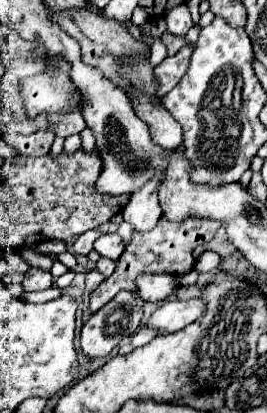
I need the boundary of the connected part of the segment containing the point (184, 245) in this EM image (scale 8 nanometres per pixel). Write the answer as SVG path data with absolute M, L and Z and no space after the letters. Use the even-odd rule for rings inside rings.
M159 219L159 225L149 231L149 233L133 233L133 239L129 241L129 245L125 247L123 255L119 257L117 261L117 267L115 267L115 273L105 279L93 293L91 293L91 313L99 311L105 303L109 303L119 291L123 289L129 289L129 291L135 291L137 285L135 285L135 277L139 273L163 273L163 271L169 271L169 273L175 273L175 275L181 275L181 273L187 273L193 269L193 255L191 251L199 245L205 245L207 241L213 239L215 231L219 229L221 225L215 221L185 221L183 225L169 225L167 219Z

